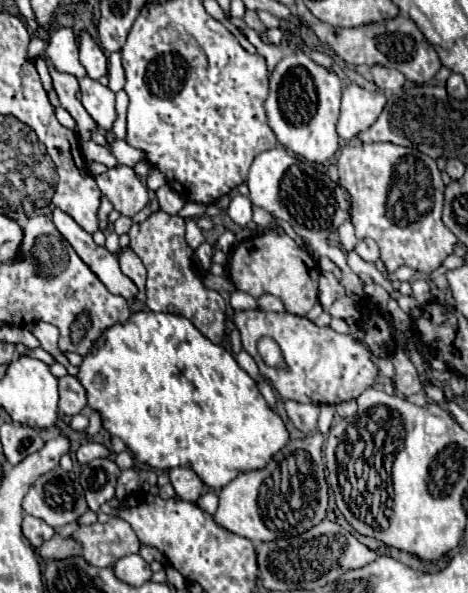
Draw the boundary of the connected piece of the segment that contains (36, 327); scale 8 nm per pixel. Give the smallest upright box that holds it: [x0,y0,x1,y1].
[29,321,79,375]

